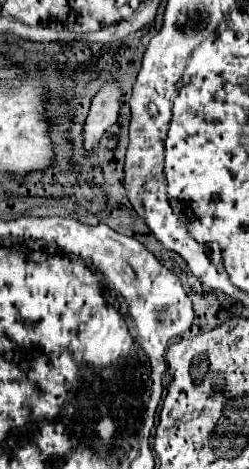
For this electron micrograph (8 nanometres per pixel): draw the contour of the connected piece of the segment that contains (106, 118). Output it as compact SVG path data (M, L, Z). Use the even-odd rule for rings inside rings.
M105 84L91 102L89 116L83 124L83 150L85 156L91 156L105 134L105 130L117 122L119 116L119 98L121 92L115 84Z

